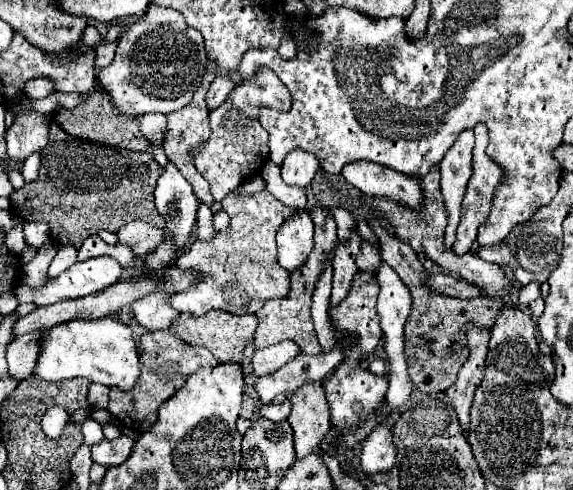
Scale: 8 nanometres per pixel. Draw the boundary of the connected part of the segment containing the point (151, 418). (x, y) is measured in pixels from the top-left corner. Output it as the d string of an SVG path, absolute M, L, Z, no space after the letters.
M159 330L159 332L147 332L141 338L141 352L139 352L139 360L141 360L141 378L135 384L135 388L131 392L121 392L121 390L111 390L109 394L109 406L107 410L127 428L135 430L137 434L143 434L147 430L151 430L151 426L157 422L157 410L163 402L167 402L179 388L185 386L187 378L207 366L213 368L219 362L205 350L199 346L189 346L183 340L175 338L173 332L169 330Z

